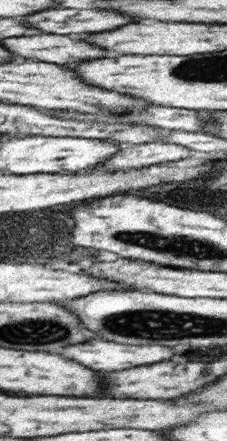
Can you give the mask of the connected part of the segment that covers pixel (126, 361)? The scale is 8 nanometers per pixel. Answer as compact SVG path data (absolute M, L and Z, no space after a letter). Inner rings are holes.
M93 339L70 345L62 353L94 371L122 371L140 365L157 364L172 359L172 347L162 345L132 345L112 343L106 339Z

